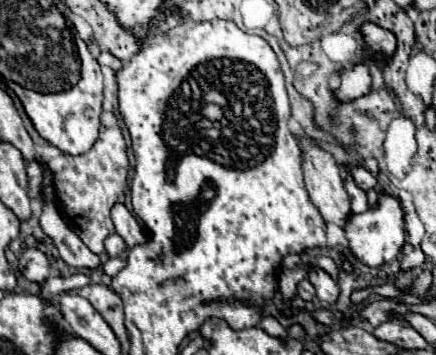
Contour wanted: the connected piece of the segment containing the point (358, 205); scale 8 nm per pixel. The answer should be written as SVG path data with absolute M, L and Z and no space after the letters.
M345 178L345 190L347 190L349 198L351 198L351 212L353 214L361 214L361 212L365 212L369 208L365 192L361 188L357 188L349 178Z

